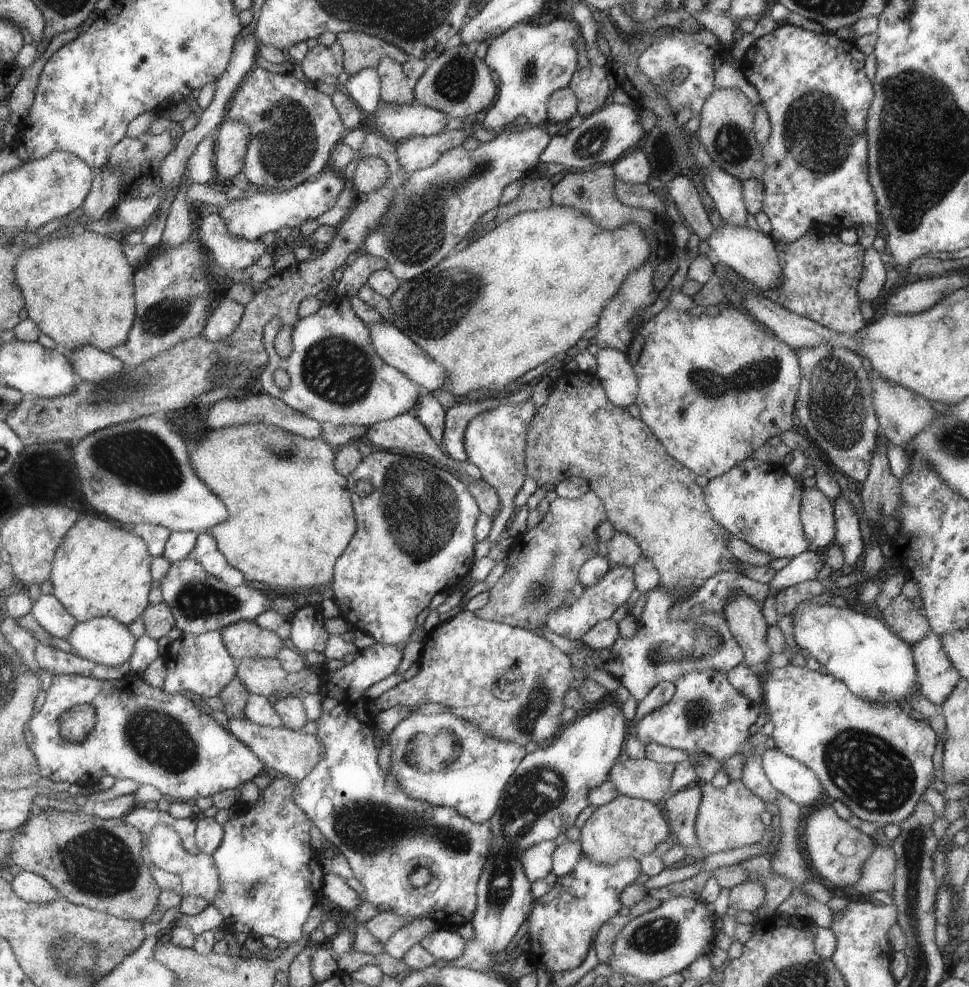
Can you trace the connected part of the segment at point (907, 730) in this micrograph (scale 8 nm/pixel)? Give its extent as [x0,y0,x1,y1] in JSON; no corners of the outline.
[761,663,938,828]

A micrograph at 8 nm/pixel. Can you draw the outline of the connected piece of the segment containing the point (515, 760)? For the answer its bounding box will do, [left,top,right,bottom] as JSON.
[389,712,527,823]

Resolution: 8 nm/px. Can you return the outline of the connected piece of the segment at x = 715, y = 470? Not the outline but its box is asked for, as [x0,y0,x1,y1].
[626,304,803,480]

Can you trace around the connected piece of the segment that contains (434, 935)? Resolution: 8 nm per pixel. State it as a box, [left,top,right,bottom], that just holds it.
[419,927,467,962]

